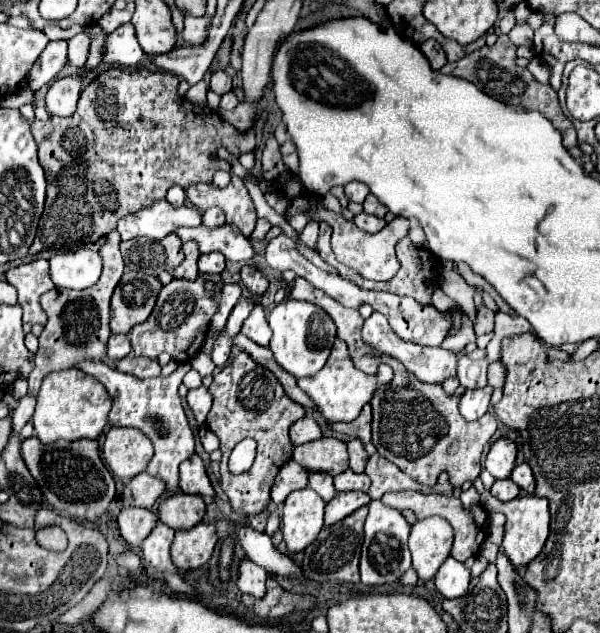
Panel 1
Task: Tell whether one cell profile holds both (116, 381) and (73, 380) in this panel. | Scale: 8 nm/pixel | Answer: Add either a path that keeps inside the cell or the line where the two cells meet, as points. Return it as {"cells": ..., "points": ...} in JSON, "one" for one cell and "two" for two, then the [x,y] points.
{"cells":"two","points":[[75,367],[79,371],[92,375],[96,380],[99,380],[110,393],[112,407],[108,416],[108,423]]}

